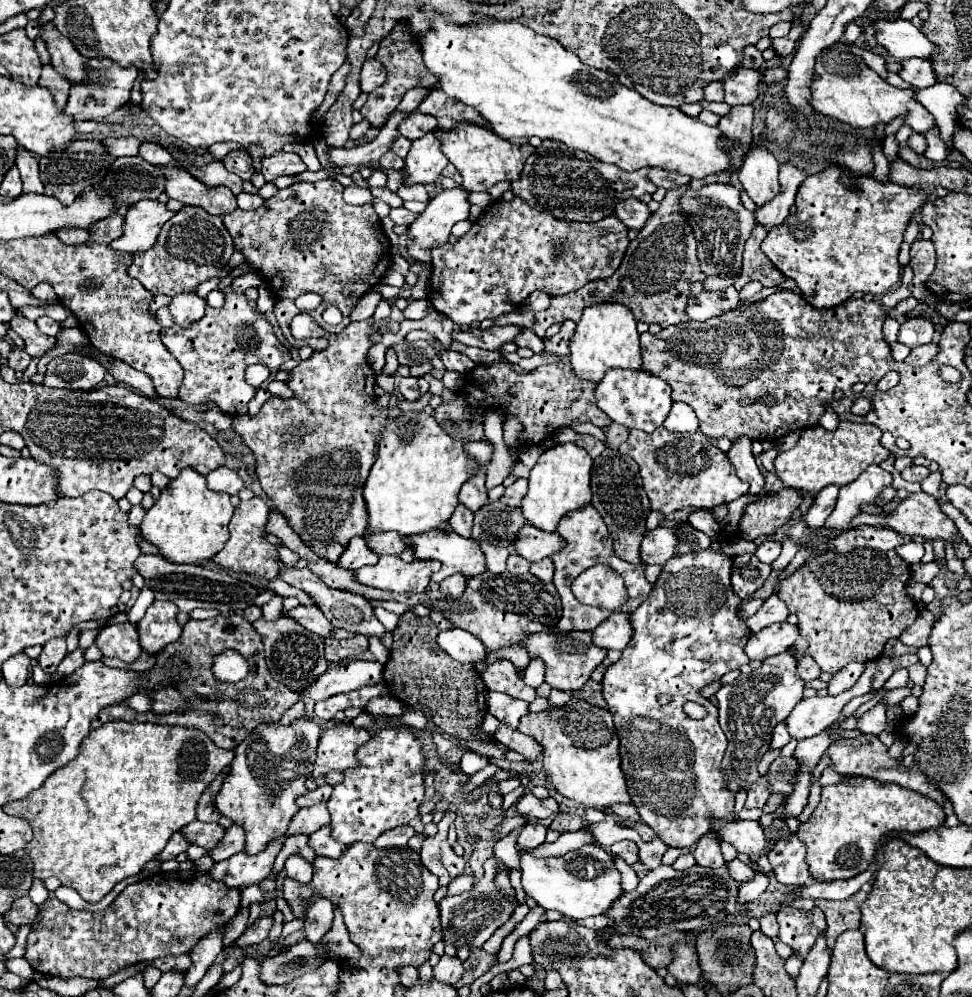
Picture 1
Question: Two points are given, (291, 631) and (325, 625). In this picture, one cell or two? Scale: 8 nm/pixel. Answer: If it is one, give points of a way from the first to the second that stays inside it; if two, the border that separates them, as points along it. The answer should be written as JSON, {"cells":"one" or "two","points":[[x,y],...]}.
{"cells":"two","points":[[281,616],[289,617],[302,625],[304,629],[325,638]]}

